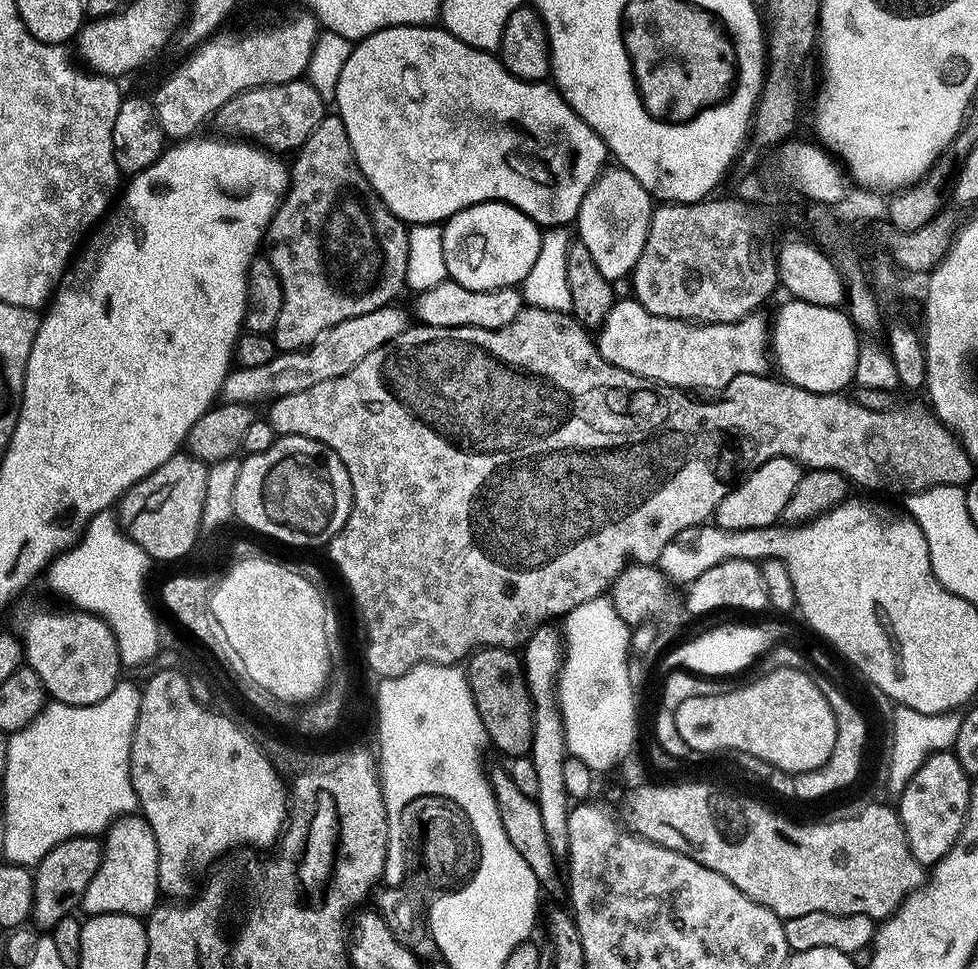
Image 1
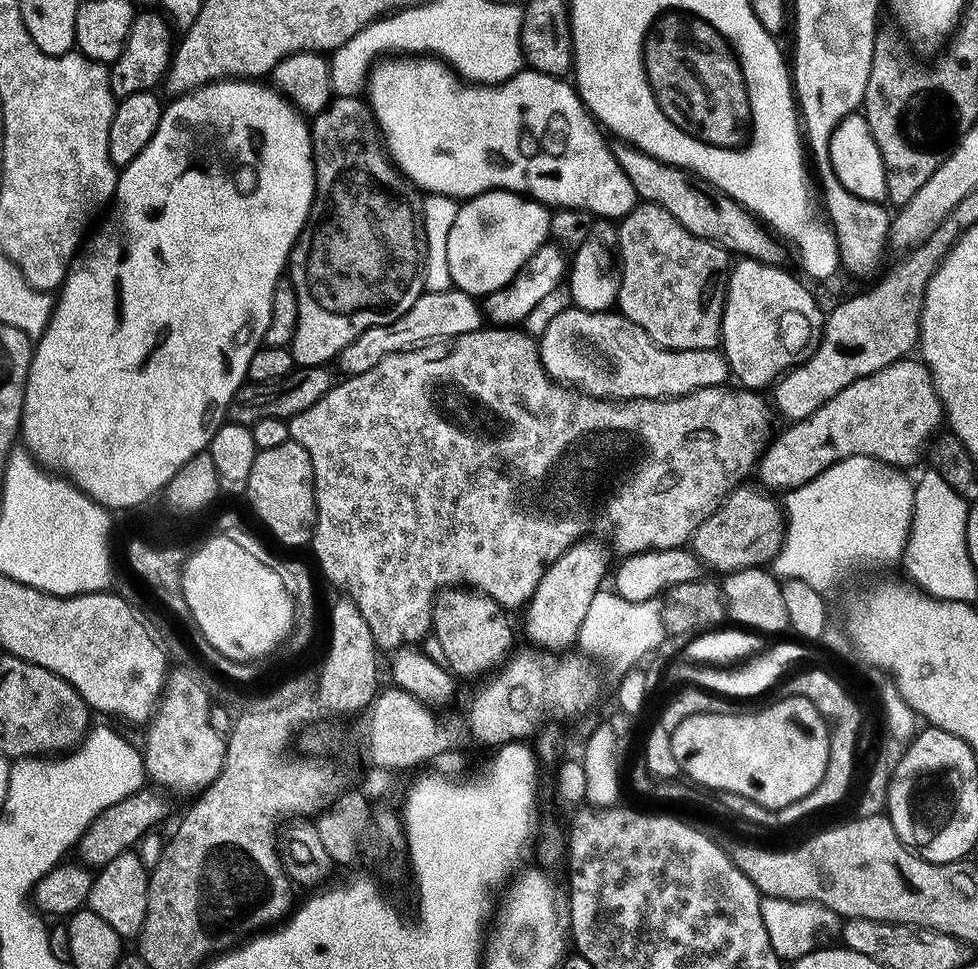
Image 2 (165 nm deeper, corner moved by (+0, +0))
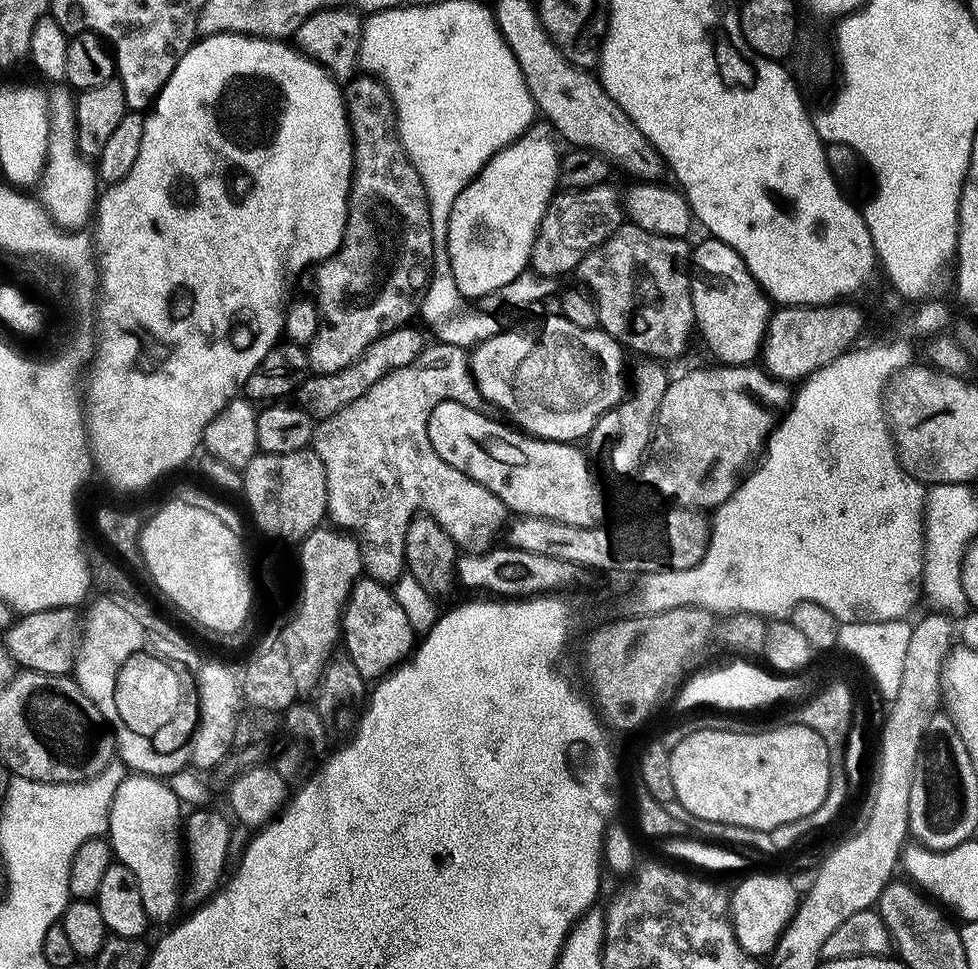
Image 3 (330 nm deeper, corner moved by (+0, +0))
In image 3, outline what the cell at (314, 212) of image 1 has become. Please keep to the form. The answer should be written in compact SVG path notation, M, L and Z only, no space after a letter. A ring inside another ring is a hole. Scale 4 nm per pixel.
M356 74L343 85L342 91L344 94L344 108L348 112L348 125L352 135L352 189L348 191L348 221L344 227L344 237L340 243L340 249L332 256L321 260L314 268L314 273L316 272L314 299L316 305L320 307L320 329L318 334L314 334L311 344L307 345L313 373L321 372L322 374L334 374L338 370L342 370L342 366L350 366L350 362L357 360L383 332L389 332L407 325L411 321L408 319L412 315L415 317L419 313L420 303L423 302L423 296L433 272L432 242L434 235L431 232L430 210L428 209L426 190L422 186L422 178L418 174L418 170L414 170L410 158L404 152L404 147L396 130L396 108L392 104L392 96L388 93L388 88L375 76Z

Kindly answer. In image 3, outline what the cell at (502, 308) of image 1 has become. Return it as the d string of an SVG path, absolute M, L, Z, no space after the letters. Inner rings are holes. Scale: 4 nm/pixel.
M611 183L595 184L593 188L577 188L575 190L557 191L555 197L548 203L546 214L540 223L538 234L534 238L532 247L532 258L530 261L531 271L547 276L563 278L564 275L575 273L576 267L590 254L595 248L600 248L620 229L621 224L625 223L624 206L621 193L615 192L611 188Z

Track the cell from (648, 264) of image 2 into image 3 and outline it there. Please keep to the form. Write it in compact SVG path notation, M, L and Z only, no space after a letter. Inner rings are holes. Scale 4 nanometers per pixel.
M625 222L620 229L600 248L595 248L576 267L575 279L581 280L583 287L596 303L599 327L620 341L625 349L641 352L644 358L655 358L669 362L680 356L692 340L692 331L697 331L694 302L691 298L692 278L690 275L690 244L678 236L650 234L636 224Z

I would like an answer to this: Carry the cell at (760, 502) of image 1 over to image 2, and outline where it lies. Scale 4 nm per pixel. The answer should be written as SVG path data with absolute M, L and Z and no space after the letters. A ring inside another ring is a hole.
M912 359L899 360L874 374L866 374L866 378L858 378L858 382L850 382L846 390L834 394L834 398L814 410L814 414L810 414L805 420L789 423L788 429L765 447L758 461L758 476L760 472L760 480L765 484L763 487L780 488L779 490L797 488L822 474L822 470L826 470L830 465L851 456L869 456L882 464L901 470L908 470L911 464L918 463L924 447L927 444L929 447L930 441L941 431L946 417L942 402L934 390L927 364L923 359Z

